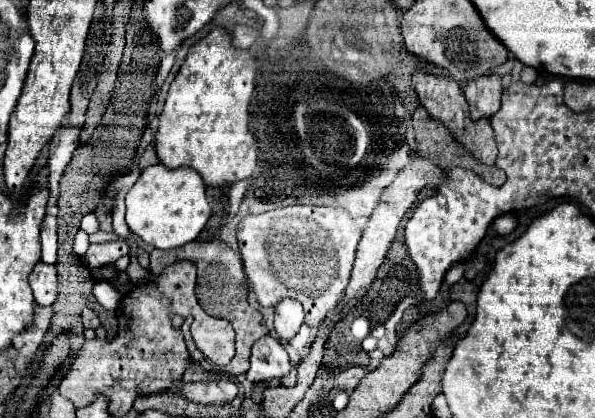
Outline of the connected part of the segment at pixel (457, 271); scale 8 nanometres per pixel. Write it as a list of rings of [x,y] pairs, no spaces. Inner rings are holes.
[[[462,263],[454,264],[446,273],[445,283],[448,287],[452,286],[454,283],[457,283],[464,275],[464,266]]]

